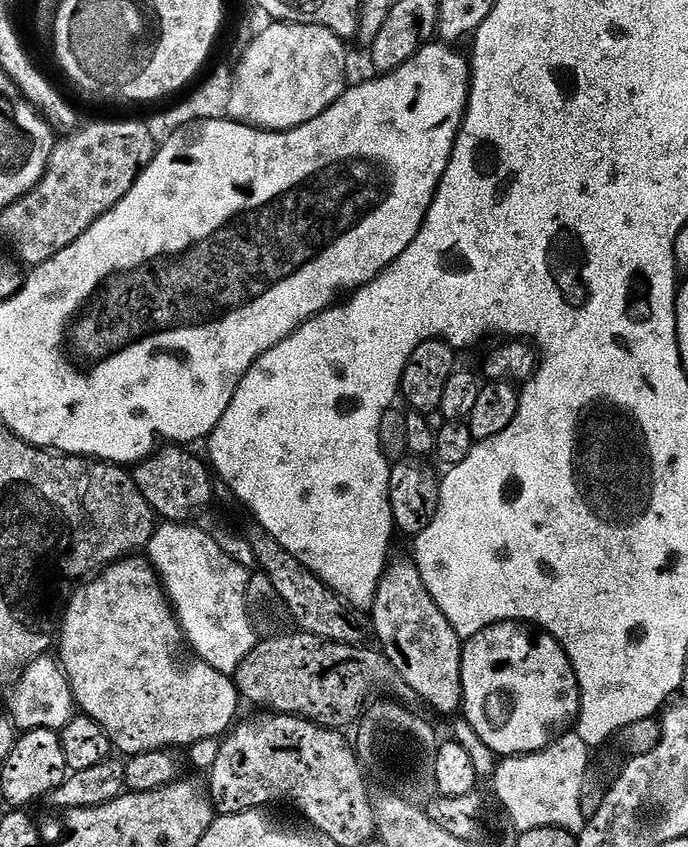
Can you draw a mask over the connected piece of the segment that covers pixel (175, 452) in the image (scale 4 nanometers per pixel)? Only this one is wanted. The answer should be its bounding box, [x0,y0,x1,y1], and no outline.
[134,446,212,521]

